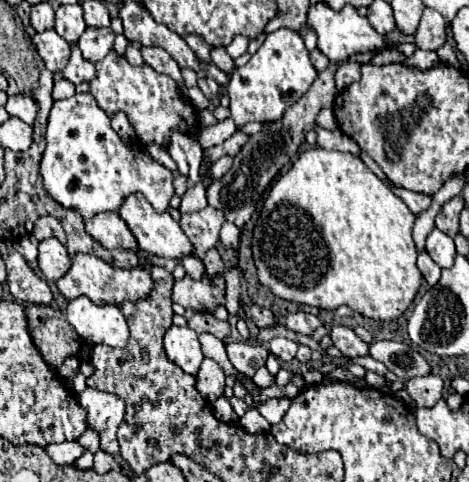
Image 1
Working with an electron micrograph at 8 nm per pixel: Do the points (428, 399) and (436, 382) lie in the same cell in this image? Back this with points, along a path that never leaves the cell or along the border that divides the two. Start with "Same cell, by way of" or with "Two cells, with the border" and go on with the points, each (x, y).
Same cell, by way of (435, 391)

